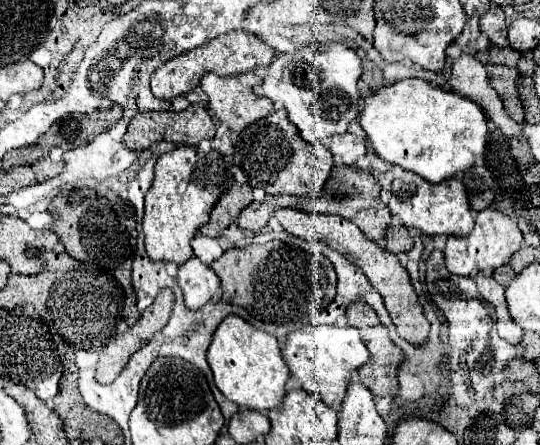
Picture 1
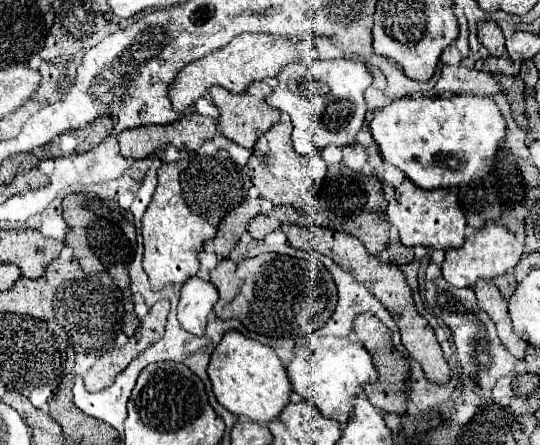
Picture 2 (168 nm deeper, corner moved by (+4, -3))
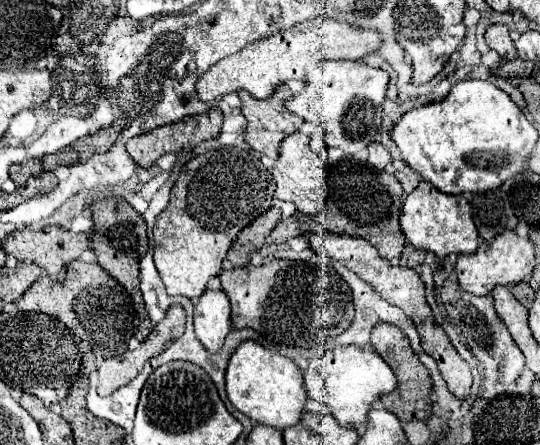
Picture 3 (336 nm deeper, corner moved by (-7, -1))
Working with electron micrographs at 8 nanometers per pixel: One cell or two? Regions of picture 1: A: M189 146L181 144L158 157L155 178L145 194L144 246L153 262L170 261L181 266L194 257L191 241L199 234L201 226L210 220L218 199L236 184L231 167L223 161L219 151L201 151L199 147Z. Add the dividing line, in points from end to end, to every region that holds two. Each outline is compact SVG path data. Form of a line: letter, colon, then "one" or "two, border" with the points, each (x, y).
A: one

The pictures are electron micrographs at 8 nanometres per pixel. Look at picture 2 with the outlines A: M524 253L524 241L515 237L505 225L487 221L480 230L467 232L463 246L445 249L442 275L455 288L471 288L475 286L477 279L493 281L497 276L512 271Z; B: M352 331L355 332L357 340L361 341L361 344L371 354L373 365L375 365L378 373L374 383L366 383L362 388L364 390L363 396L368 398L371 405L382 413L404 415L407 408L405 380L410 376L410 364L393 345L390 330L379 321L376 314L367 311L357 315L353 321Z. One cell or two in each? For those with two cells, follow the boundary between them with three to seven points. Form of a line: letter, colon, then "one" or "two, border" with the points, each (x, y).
A: one
B: one

